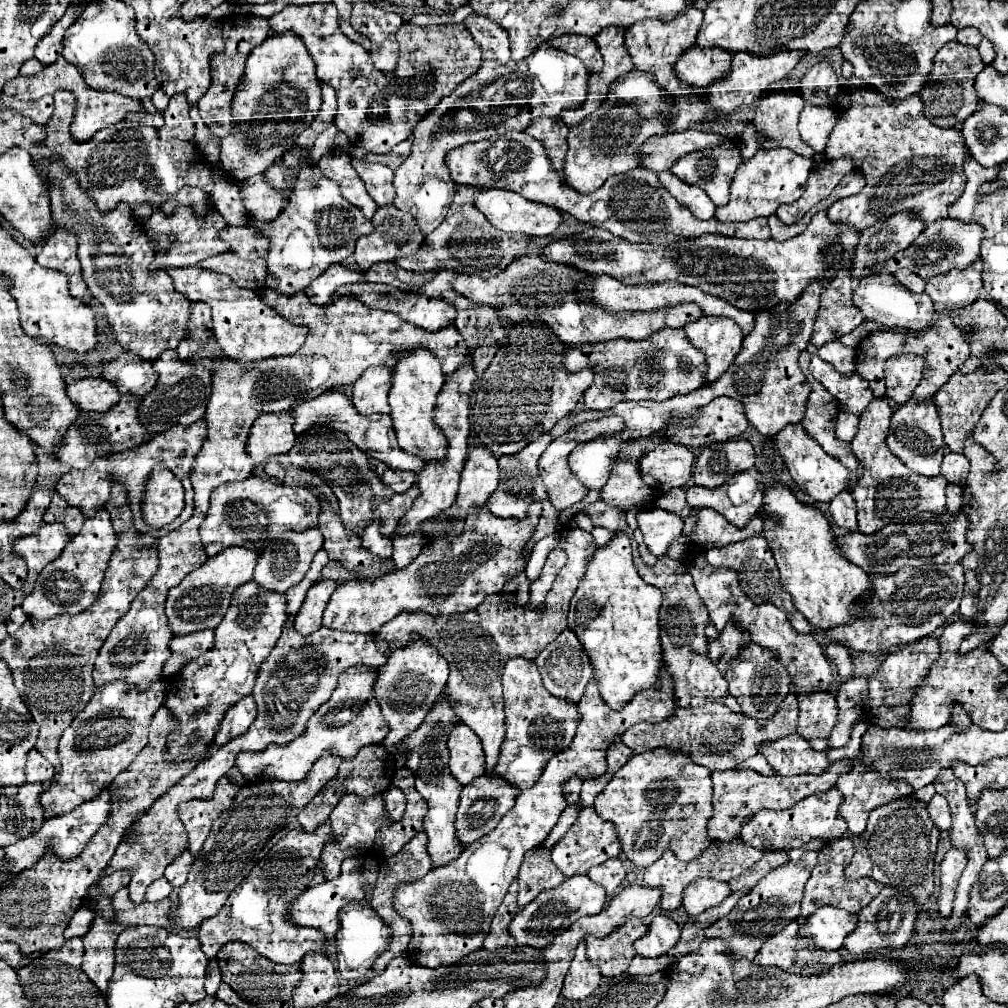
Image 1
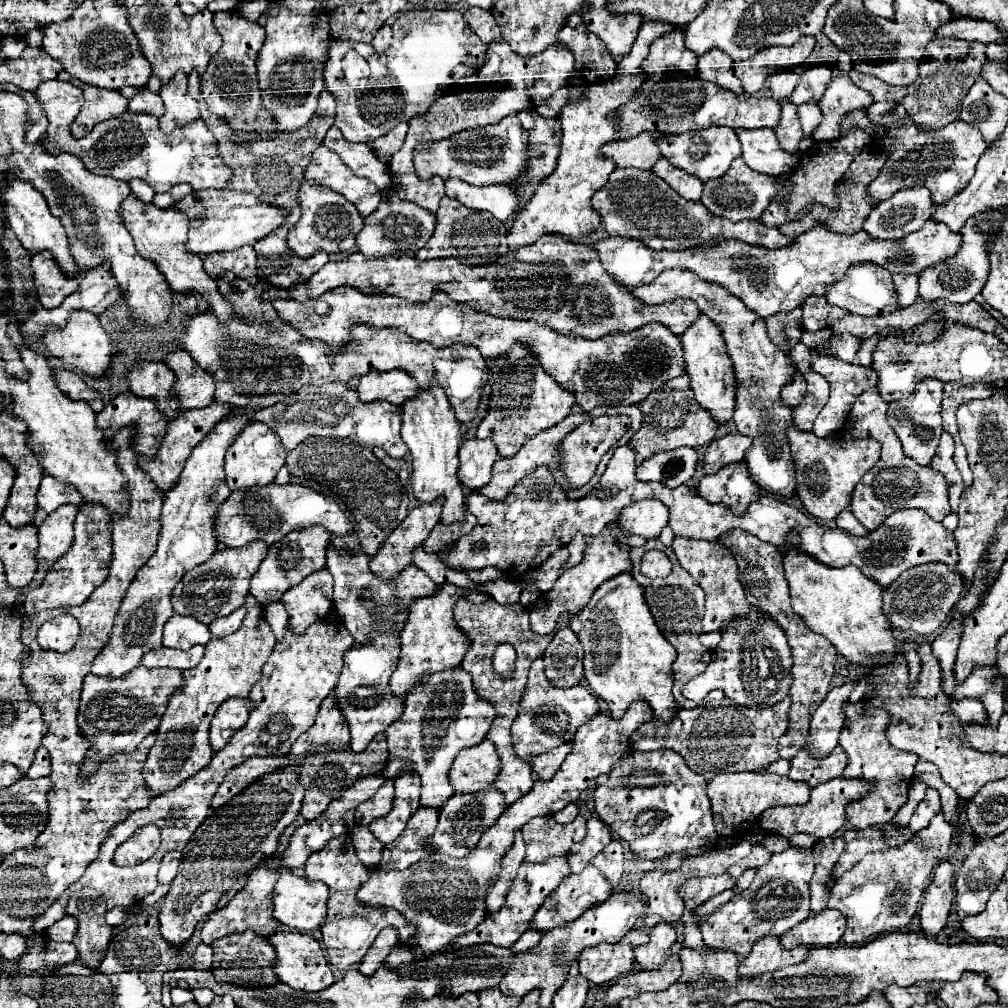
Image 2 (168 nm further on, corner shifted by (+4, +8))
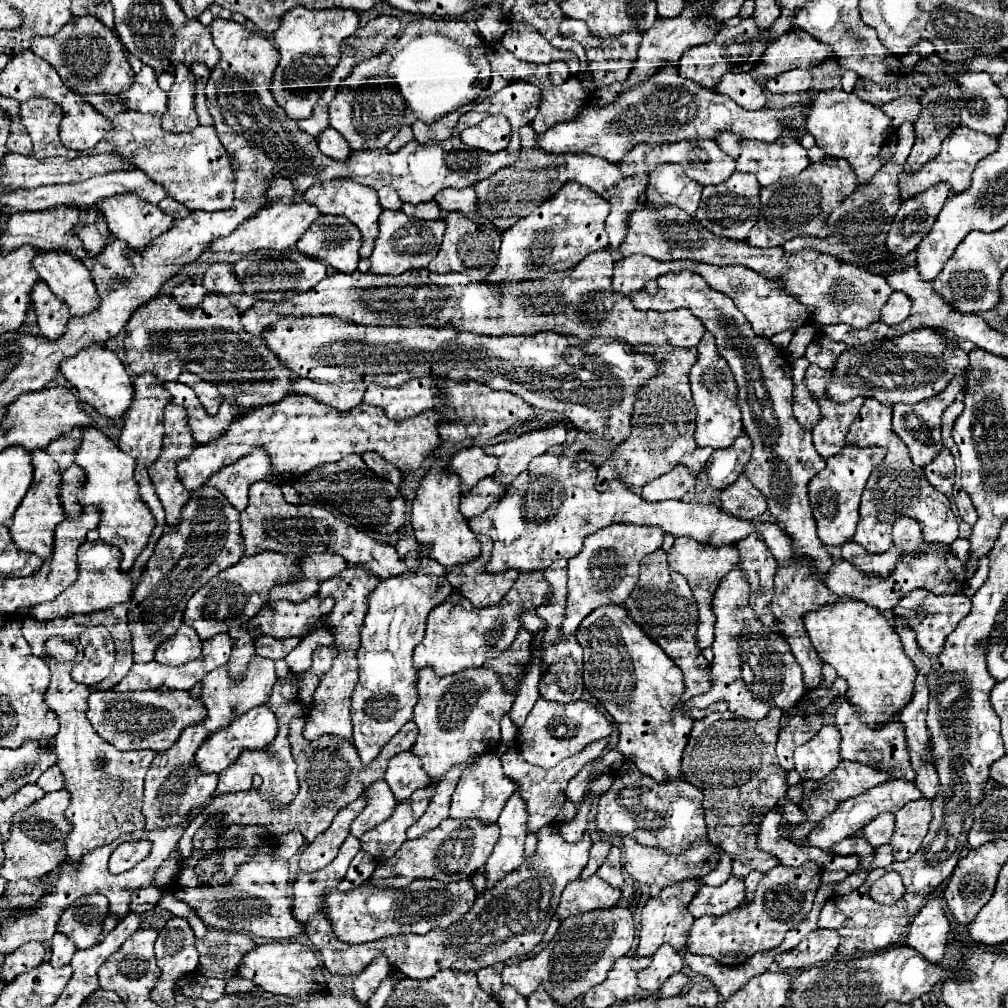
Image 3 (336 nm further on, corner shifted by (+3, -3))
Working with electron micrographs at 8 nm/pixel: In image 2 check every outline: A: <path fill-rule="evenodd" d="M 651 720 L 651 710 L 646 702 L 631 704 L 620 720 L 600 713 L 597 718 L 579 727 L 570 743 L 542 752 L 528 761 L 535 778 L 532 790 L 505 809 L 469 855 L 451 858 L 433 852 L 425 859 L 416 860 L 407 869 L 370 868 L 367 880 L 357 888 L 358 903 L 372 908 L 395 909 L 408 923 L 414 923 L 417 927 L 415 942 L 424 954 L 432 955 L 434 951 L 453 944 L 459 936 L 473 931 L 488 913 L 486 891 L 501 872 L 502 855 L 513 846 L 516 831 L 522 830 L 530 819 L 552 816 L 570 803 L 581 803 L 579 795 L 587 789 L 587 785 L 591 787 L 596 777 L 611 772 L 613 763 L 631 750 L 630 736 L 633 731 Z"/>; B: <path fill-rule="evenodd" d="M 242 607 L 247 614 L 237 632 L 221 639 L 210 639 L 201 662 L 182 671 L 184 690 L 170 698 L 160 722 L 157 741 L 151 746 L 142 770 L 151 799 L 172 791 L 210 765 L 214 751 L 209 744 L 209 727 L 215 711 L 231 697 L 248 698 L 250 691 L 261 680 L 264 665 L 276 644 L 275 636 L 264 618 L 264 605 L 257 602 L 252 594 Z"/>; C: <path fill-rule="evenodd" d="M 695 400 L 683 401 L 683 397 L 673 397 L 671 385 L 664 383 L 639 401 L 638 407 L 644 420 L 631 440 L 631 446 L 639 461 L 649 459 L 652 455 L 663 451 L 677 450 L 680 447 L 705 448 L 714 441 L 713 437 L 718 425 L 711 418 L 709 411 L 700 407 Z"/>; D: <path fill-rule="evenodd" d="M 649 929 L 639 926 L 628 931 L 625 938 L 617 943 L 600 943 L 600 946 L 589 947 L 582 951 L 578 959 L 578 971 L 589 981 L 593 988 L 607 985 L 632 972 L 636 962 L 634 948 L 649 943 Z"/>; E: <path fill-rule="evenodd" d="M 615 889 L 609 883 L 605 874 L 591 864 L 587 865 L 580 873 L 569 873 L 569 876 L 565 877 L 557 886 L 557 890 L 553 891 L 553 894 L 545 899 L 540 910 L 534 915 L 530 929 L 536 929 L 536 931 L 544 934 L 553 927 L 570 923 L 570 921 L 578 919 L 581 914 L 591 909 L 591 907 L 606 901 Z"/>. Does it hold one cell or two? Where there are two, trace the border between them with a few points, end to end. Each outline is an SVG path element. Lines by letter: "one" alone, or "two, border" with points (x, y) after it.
A: two, border (571, 743), (571, 749), (553, 777), (547, 781), (535, 779)
B: one
C: one
D: one
E: one

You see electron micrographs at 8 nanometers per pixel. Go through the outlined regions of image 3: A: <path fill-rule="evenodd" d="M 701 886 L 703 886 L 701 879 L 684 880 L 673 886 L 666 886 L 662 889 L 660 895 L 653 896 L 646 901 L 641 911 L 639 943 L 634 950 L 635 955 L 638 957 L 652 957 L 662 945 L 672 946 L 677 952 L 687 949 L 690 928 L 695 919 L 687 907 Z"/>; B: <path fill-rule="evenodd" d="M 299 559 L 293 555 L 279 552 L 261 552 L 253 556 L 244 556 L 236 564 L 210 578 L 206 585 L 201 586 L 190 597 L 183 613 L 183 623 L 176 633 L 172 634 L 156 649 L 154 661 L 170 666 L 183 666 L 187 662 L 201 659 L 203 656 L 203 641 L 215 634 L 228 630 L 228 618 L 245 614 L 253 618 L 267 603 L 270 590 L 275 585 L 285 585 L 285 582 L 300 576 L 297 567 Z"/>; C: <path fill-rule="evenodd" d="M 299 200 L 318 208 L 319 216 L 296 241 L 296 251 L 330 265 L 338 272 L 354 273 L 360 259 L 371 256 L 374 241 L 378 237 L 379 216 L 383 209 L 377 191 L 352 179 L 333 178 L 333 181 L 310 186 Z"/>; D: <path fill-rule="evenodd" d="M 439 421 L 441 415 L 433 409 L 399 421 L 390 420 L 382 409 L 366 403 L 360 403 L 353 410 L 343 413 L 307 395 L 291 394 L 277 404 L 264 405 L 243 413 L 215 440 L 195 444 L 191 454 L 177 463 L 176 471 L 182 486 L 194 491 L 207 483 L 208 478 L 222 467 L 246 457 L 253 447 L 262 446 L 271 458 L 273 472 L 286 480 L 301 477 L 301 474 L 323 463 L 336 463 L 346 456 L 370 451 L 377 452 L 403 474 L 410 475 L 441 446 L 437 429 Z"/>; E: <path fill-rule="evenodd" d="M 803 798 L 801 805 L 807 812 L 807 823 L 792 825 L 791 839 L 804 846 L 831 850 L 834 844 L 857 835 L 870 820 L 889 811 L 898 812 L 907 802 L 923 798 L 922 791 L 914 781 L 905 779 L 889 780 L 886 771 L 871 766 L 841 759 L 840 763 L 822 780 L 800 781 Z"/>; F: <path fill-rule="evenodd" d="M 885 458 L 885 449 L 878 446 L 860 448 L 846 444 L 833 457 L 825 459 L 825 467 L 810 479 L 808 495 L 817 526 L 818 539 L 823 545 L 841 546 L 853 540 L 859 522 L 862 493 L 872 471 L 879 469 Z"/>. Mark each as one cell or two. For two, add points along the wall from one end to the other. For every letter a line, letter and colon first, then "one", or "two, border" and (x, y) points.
A: one
B: two, border (182, 623), (189, 625), (202, 641)
C: two, border (319, 213), (340, 214), (355, 225), (361, 234), (362, 243), (358, 250), (361, 257)
D: one
E: two, border (889, 780), (873, 785), (862, 793), (842, 800), (833, 810), (812, 826), (800, 843)
F: one

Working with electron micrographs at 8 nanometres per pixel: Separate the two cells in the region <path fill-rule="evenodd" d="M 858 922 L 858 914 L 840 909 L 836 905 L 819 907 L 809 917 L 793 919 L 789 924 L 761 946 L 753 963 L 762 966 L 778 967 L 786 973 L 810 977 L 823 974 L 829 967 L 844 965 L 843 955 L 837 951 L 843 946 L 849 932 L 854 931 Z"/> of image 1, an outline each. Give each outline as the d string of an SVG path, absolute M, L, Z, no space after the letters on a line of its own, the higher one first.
M826 905L803 919L800 936L814 939L820 949L838 950L846 935L854 931L857 922L858 914L836 905Z
M793 919L789 924L777 933L772 935L769 940L761 946L757 952L753 963L762 966L778 967L786 973L797 974L799 976L810 977L812 975L823 974L829 967L844 965L845 959L837 950L820 949L815 944L815 940L800 936L800 927L803 919Z

